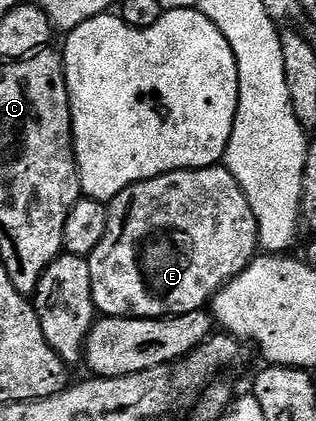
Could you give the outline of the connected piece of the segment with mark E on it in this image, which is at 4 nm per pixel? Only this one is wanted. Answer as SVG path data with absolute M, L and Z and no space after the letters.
M226 166L170 171L135 183L110 200L105 237L87 259L95 310L100 316L117 319L166 319L202 311L229 280L257 258L259 250L257 217Z

